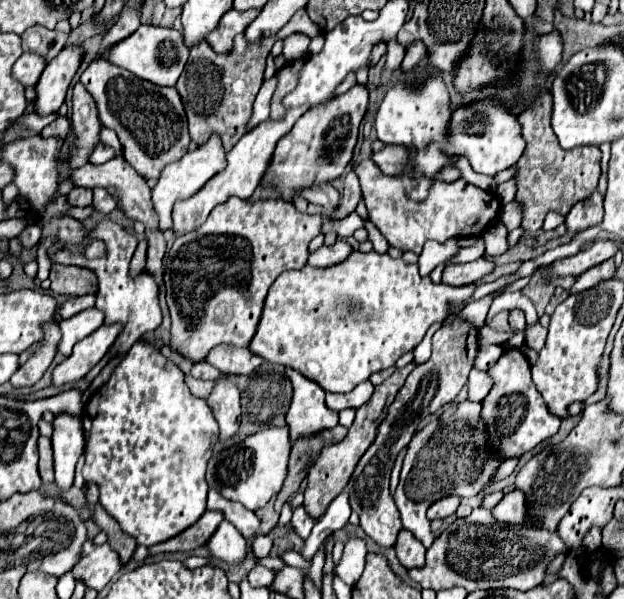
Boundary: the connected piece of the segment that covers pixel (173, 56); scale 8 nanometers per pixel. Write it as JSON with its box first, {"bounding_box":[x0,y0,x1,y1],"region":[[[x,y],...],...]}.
{"bounding_box":[108,24,188,86],"region":[[[142,24],[134,34],[130,34],[126,40],[120,40],[110,48],[108,60],[116,66],[122,66],[130,70],[134,76],[148,80],[158,86],[174,86],[186,66],[188,60],[188,48],[182,42],[182,34],[174,28],[162,28],[152,24]]]}

